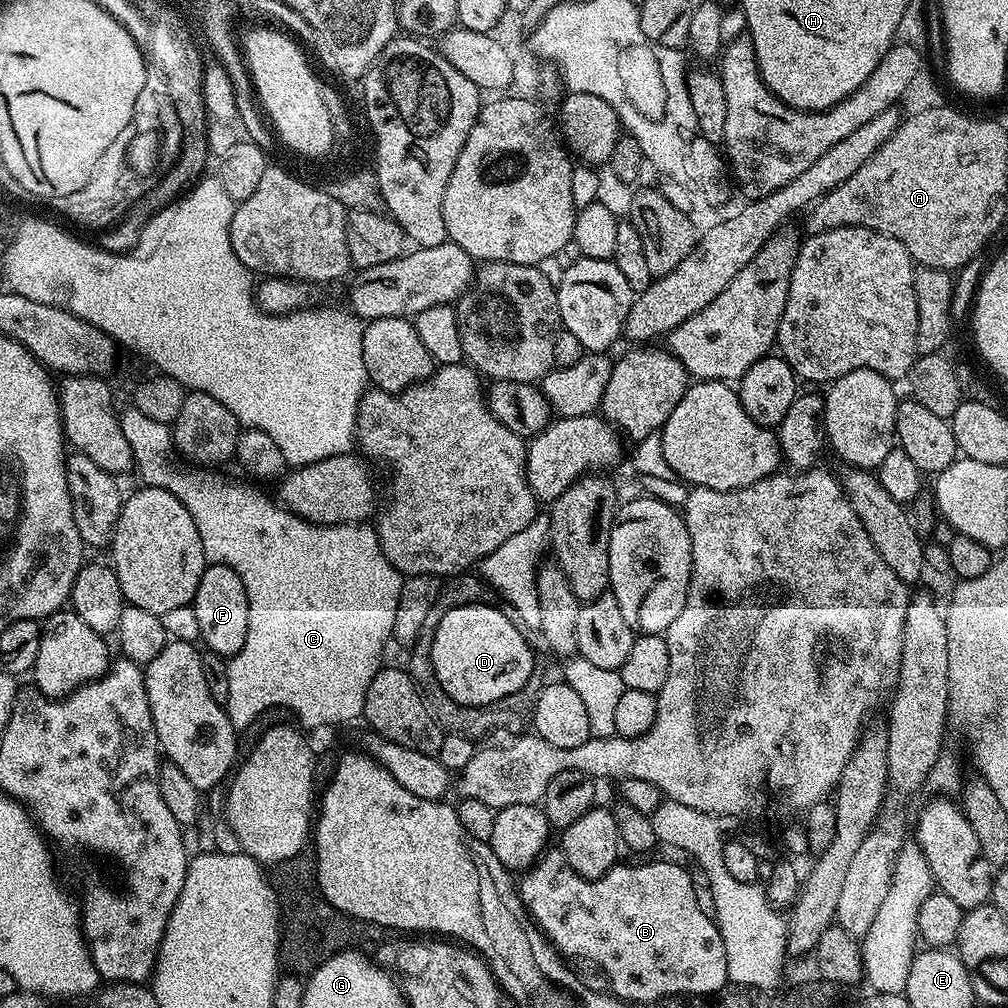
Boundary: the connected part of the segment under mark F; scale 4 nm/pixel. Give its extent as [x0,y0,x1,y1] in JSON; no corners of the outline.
[191,564,248,658]

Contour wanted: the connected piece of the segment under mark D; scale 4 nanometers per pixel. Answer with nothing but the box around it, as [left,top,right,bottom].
[432,602,534,708]

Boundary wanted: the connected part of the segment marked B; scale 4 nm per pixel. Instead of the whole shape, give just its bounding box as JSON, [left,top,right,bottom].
[518,850,729,1002]

